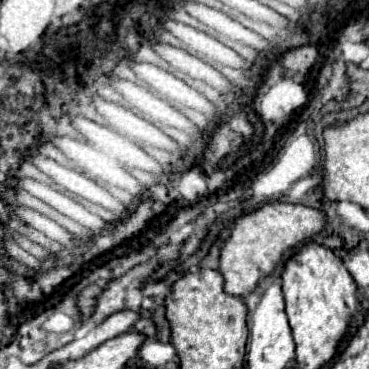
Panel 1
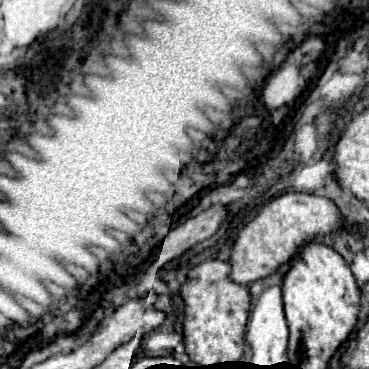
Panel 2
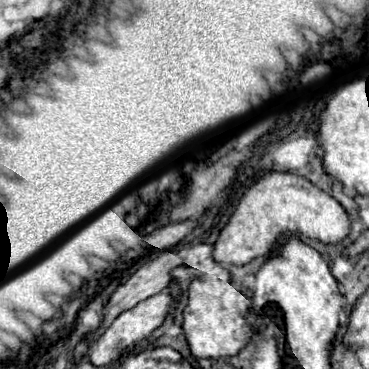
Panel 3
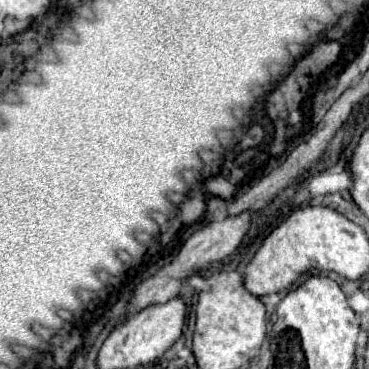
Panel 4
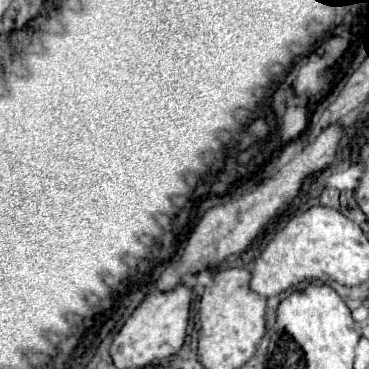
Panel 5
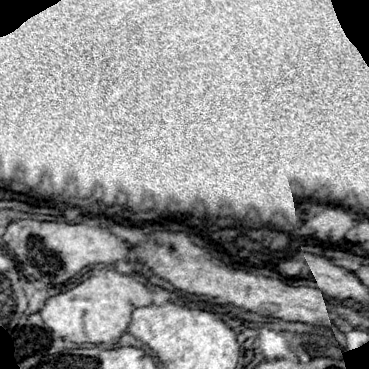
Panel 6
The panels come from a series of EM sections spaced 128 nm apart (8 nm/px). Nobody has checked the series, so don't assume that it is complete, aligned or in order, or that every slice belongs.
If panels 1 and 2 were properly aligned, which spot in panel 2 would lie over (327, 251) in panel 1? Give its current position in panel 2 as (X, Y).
(330, 240)

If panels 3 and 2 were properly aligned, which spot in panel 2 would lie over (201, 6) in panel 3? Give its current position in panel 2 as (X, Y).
(201, 11)

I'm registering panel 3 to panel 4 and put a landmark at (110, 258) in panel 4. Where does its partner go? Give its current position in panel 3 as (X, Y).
(113, 253)

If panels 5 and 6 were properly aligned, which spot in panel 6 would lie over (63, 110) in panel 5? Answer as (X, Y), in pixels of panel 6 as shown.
(199, 60)

